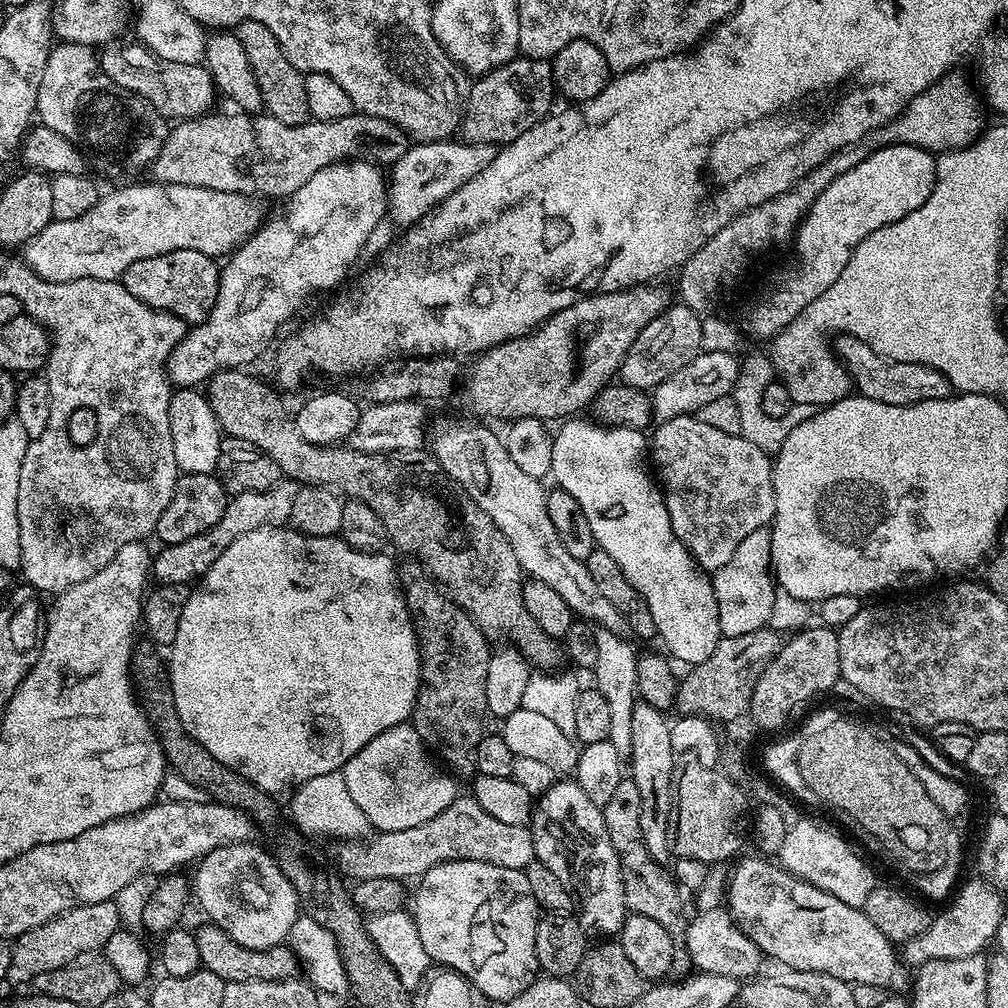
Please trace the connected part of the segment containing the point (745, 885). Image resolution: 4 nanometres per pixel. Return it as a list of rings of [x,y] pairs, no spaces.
[[[760,858],[764,860],[744,860],[735,869],[730,872],[728,881],[728,894],[726,897],[727,907],[730,909],[733,920],[739,924],[740,929],[747,934],[749,938],[760,947],[761,953],[765,957],[768,956],[772,960],[777,960],[780,966],[794,972],[817,972],[818,974],[830,974],[839,980],[845,980],[847,984],[865,984],[866,986],[878,986],[885,990],[892,990],[896,983],[903,978],[904,972],[900,969],[900,964],[896,961],[897,949],[892,941],[886,938],[886,934],[882,934],[882,930],[878,930],[878,926],[874,926],[874,922],[870,922],[870,918],[866,918],[863,908],[855,908],[854,906],[846,906],[846,902],[838,902],[838,898],[834,898],[834,894],[826,894],[822,890],[818,890],[810,882],[799,880],[797,876],[792,876],[787,870],[781,868],[779,863],[770,861],[768,858]]]

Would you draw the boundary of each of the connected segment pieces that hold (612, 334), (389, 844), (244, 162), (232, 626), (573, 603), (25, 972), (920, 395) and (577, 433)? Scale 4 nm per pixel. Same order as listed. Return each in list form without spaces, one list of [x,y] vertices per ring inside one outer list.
[[[656,286],[583,296],[566,310],[551,316],[535,332],[516,336],[513,340],[488,349],[477,359],[480,361],[468,384],[468,396],[472,399],[473,410],[480,416],[489,416],[492,420],[504,420],[503,422],[521,420],[524,416],[553,422],[556,419],[559,421],[561,418],[575,417],[579,408],[587,409],[605,384],[619,373],[620,363],[626,358],[630,346],[634,346],[634,338],[638,338],[640,331],[669,307],[667,290],[652,287]]]
[[[464,794],[457,798],[438,818],[422,822],[422,826],[410,826],[410,830],[381,832],[373,835],[368,845],[364,842],[348,842],[340,852],[339,871],[353,881],[366,878],[392,878],[401,882],[426,875],[434,866],[447,860],[489,860],[494,866],[527,868],[536,859],[532,833],[525,826],[506,826],[498,818],[490,818],[482,806]]]
[[[232,110],[229,116],[212,115],[205,114],[195,118],[181,119],[177,123],[180,125],[169,131],[168,137],[164,139],[164,145],[150,165],[150,172],[156,175],[153,177],[159,183],[198,186],[223,192],[240,192],[243,196],[252,196],[253,193],[261,192],[264,196],[288,198],[303,184],[310,182],[310,178],[314,178],[318,170],[322,170],[320,164],[326,168],[330,164],[363,154],[369,161],[391,166],[398,158],[402,158],[402,154],[406,154],[410,147],[408,133],[397,124],[386,118],[368,116],[365,112],[355,110],[346,118],[309,119],[306,124],[294,126],[286,126],[286,122],[278,122],[278,118],[267,114],[249,114],[239,110]]]
[[[291,526],[259,528],[258,530],[250,530],[250,534],[242,534],[238,538],[234,538],[234,542],[230,542],[230,546],[226,546],[226,550],[222,550],[218,562],[214,562],[214,566],[210,566],[204,577],[195,585],[195,588],[197,587],[196,592],[194,590],[188,592],[186,606],[182,606],[182,622],[178,622],[178,634],[172,645],[170,645],[170,652],[172,652],[170,679],[178,718],[182,718],[182,726],[202,747],[210,750],[210,754],[214,754],[214,758],[218,758],[218,762],[222,762],[227,768],[237,772],[239,776],[244,776],[251,784],[256,784],[264,792],[280,794],[284,784],[299,786],[305,784],[310,778],[318,778],[318,774],[341,771],[344,764],[350,758],[354,758],[354,754],[358,754],[358,750],[362,750],[362,746],[366,746],[366,742],[370,742],[370,738],[378,738],[378,734],[382,734],[382,730],[390,730],[390,726],[398,726],[411,717],[412,707],[416,705],[416,695],[420,689],[420,646],[416,639],[416,629],[412,623],[412,615],[408,612],[404,594],[401,592],[398,583],[397,565],[395,563],[392,565],[391,558],[384,555],[375,552],[360,552],[357,548],[349,546],[346,541],[341,540],[339,535],[308,536],[304,532],[297,532]]]
[[[451,426],[447,436],[437,444],[437,451],[444,467],[462,482],[462,489],[466,490],[468,497],[492,519],[502,534],[506,534],[521,569],[531,579],[546,582],[546,586],[556,591],[577,617],[595,622],[611,632],[628,632],[628,623],[618,606],[614,606],[610,598],[602,598],[602,594],[598,594],[587,563],[574,558],[574,554],[562,546],[562,538],[558,538],[558,530],[554,530],[554,522],[548,513],[545,485],[525,474],[514,463],[499,435],[495,436],[488,428]]]
[[[110,900],[63,912],[61,916],[55,916],[50,922],[42,922],[42,926],[34,926],[34,930],[26,930],[26,934],[12,940],[8,980],[11,983],[31,985],[38,974],[46,974],[46,970],[58,970],[58,966],[74,962],[78,954],[100,952],[106,942],[110,942],[110,934],[121,931],[121,928],[120,914],[115,903]]]
[[[844,336],[839,340],[838,348],[836,346],[839,361],[845,366],[846,375],[859,395],[874,402],[886,402],[890,406],[914,406],[918,402],[944,400],[953,395],[952,383],[936,368],[918,362],[888,360],[856,337]]]
[[[569,419],[559,425],[560,429],[555,429],[552,438],[551,479],[556,479],[555,483],[566,490],[566,494],[574,494],[578,506],[582,506],[582,514],[586,514],[586,522],[590,522],[596,547],[610,554],[610,558],[614,558],[614,562],[622,566],[622,574],[626,574],[630,586],[634,586],[634,590],[642,594],[654,617],[657,637],[661,641],[664,639],[671,659],[676,662],[681,660],[684,666],[706,662],[706,658],[714,654],[714,646],[722,638],[718,626],[718,598],[714,598],[711,575],[697,565],[689,554],[688,547],[674,534],[659,483],[649,469],[648,473],[643,468],[644,460],[646,464],[645,433],[638,428],[611,428],[596,422],[587,424],[580,419]]]

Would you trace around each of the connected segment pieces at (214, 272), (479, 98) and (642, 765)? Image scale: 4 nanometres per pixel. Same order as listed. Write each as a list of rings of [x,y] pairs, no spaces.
[[[174,250],[166,254],[158,254],[154,258],[142,258],[138,262],[134,262],[134,266],[130,266],[124,271],[122,283],[124,288],[130,290],[130,294],[134,294],[134,298],[138,298],[142,303],[174,314],[178,318],[182,318],[185,324],[195,326],[208,317],[218,298],[220,270],[221,265],[213,257],[202,254],[198,250]]]
[[[513,58],[500,68],[486,72],[483,76],[471,81],[472,89],[467,89],[466,99],[462,104],[462,119],[459,131],[464,132],[463,139],[470,144],[495,144],[503,146],[514,142],[518,134],[526,134],[534,125],[543,120],[553,111],[552,96],[554,85],[552,82],[552,66],[547,60],[530,60],[527,58]]]
[[[637,699],[634,710],[630,714],[630,746],[632,747],[630,778],[634,786],[638,786],[638,794],[642,797],[640,816],[642,846],[653,858],[661,862],[673,859],[670,841],[674,811],[674,777],[678,772],[678,757],[674,746],[670,746],[671,729],[672,725],[665,713],[659,712],[645,700]]]

